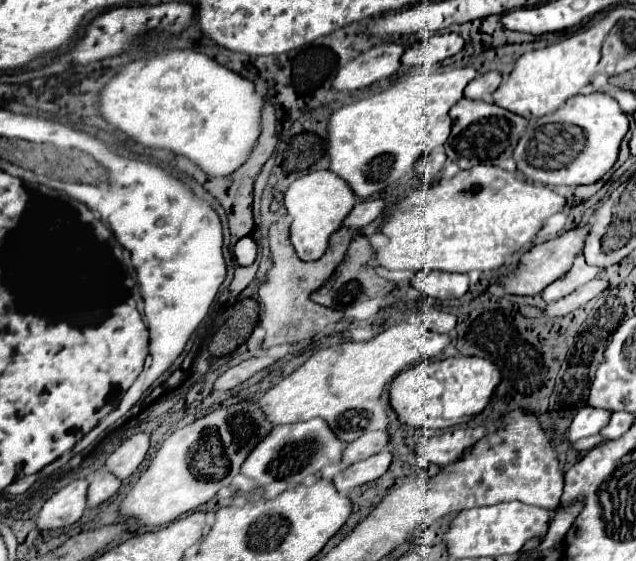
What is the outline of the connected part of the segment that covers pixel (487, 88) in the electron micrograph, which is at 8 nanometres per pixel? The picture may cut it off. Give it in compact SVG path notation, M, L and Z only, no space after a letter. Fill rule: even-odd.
M499 71L477 75L475 81L471 81L465 87L465 99L469 99L469 101L485 101L499 87L499 83L501 83L501 73Z

